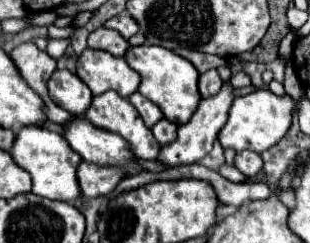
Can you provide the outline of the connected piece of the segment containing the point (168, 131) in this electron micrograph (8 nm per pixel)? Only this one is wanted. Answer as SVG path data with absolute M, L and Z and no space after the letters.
M167 119L157 121L157 123L151 127L151 131L153 131L155 139L157 139L161 145L167 145L167 143L171 143L171 141L177 139L177 125L171 123L171 121L167 121Z

